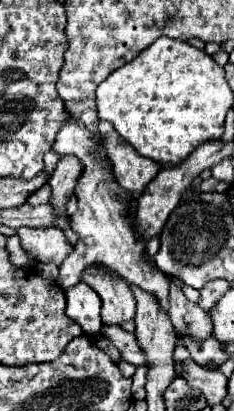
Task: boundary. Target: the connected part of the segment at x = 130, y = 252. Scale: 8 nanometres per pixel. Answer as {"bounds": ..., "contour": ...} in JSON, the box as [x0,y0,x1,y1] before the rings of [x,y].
{"bounds":[52,118,172,312],"contour":[[[68,118],[64,122],[64,126],[60,128],[56,142],[52,146],[52,150],[58,156],[70,154],[82,162],[82,174],[74,188],[74,194],[78,198],[78,212],[70,218],[72,230],[80,238],[78,238],[78,244],[74,246],[74,250],[70,252],[70,256],[60,266],[58,284],[66,290],[72,286],[72,278],[78,278],[82,274],[82,268],[102,264],[108,270],[120,274],[130,286],[138,286],[138,288],[154,294],[160,308],[164,312],[168,312],[168,290],[170,290],[172,276],[158,272],[158,268],[154,268],[154,264],[142,256],[144,244],[130,228],[130,218],[126,218],[126,212],[134,200],[134,194],[126,192],[124,188],[118,186],[118,182],[112,176],[110,162],[102,160],[102,156],[96,154],[96,146],[98,144],[94,140],[94,134],[88,128],[84,128],[84,124],[80,120],[74,120],[74,118]]]}

